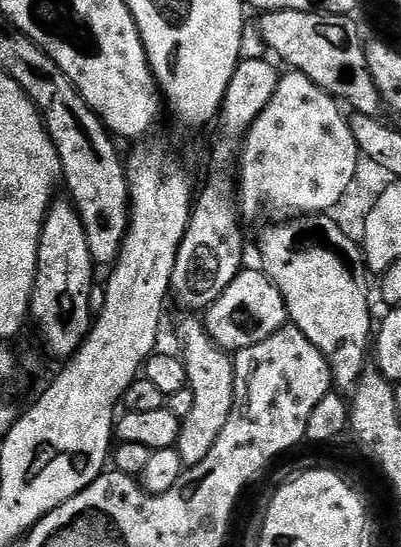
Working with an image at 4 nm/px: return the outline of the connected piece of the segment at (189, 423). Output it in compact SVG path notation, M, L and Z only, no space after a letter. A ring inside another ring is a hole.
M185 314L177 324L177 336L181 339L182 350L185 351L183 361L189 380L188 388L193 392L191 414L187 414L187 418L181 421L179 438L175 445L179 458L187 466L203 462L203 458L211 454L211 446L215 446L215 438L219 438L219 434L223 434L223 426L227 426L235 390L230 353L222 350L209 337L209 331L205 329L204 323L193 316L196 315Z

